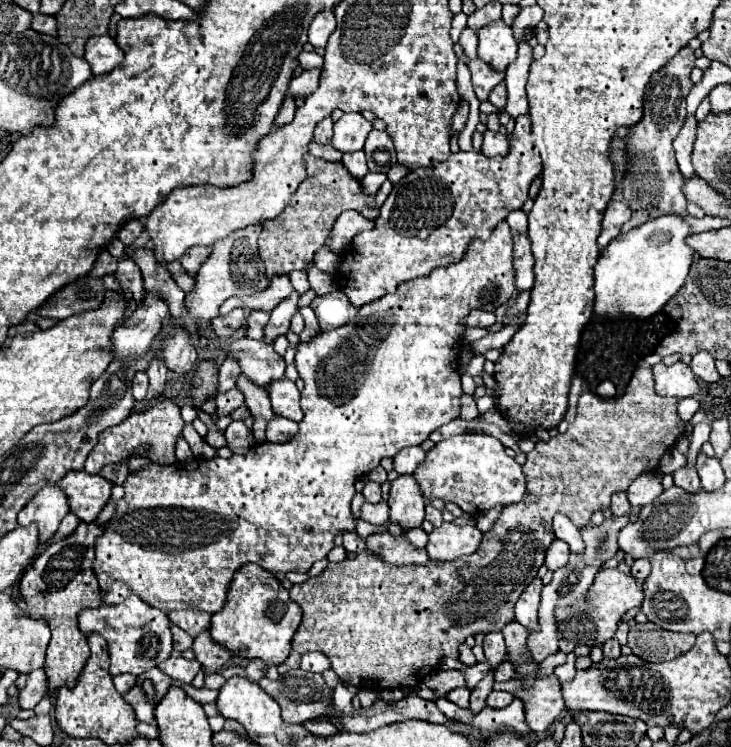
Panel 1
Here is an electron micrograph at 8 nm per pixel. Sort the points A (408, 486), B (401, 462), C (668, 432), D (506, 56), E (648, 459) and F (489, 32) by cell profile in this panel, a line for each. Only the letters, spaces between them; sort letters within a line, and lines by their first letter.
A
B
C E
D F

